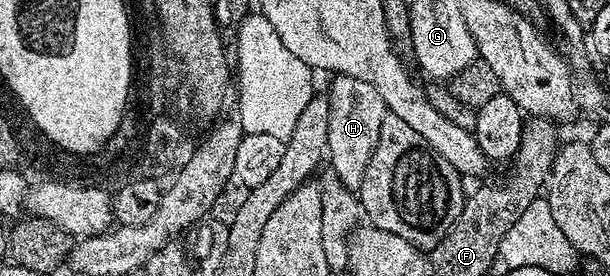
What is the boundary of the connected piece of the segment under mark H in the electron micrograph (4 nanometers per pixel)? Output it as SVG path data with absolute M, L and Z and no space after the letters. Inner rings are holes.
M346 74L335 75L331 80L332 87L326 90L329 102L327 157L330 160L332 158L333 173L339 178L340 183L349 188L356 188L366 176L366 166L370 164L370 158L374 156L374 148L378 144L378 132L382 132L382 120L388 114L388 106L378 94L378 88L374 84L368 84L366 80L358 80Z

